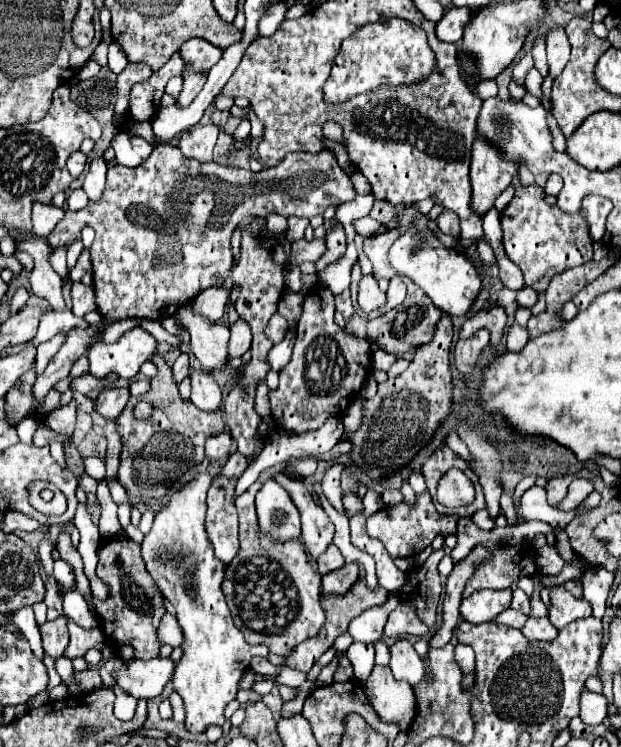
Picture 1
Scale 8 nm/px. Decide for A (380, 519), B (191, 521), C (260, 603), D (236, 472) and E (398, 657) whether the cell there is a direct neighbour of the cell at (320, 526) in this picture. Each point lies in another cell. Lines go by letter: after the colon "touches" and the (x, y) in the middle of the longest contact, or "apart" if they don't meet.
A: apart
B: apart
C: touches (306, 550)
D: apart
E: apart

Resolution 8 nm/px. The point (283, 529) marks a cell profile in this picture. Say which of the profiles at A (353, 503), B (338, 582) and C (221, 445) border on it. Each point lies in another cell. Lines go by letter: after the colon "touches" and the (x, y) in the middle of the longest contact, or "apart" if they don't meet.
A: apart
B: apart
C: apart

